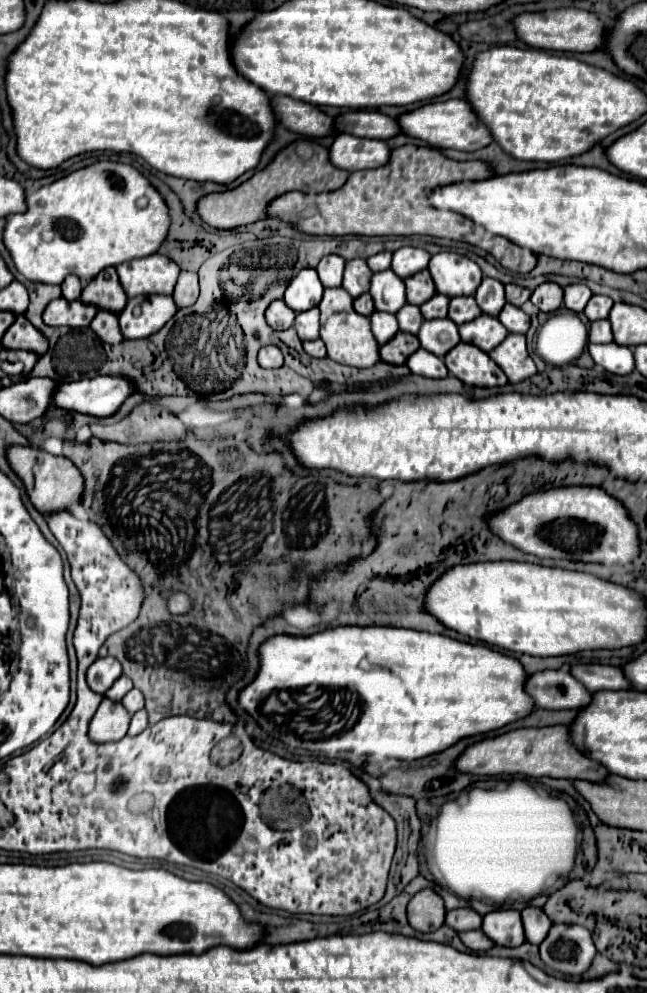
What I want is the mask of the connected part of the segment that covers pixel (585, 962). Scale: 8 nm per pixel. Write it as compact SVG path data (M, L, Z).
M553 924L549 936L539 948L541 960L565 976L581 976L597 956L591 934L583 926Z

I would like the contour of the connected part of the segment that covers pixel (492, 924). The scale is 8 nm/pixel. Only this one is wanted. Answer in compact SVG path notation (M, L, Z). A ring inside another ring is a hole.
M493 910L483 918L481 928L497 946L521 946L525 942L521 914L517 910Z

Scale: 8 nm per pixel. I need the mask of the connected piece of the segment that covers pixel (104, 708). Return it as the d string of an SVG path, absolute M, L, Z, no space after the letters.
M103 698L95 716L89 722L89 738L97 744L121 740L127 734L129 722L131 722L131 714L125 710L121 702Z

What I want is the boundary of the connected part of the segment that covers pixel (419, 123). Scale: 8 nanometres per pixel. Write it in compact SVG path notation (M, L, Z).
M465 100L429 102L425 106L419 106L417 110L399 114L397 124L403 134L423 140L423 142L431 144L433 148L453 148L453 150L475 152L489 144L489 134L485 134L485 126L481 126L481 122L477 122L477 118L473 118L473 110L469 110L469 106L465 106Z

